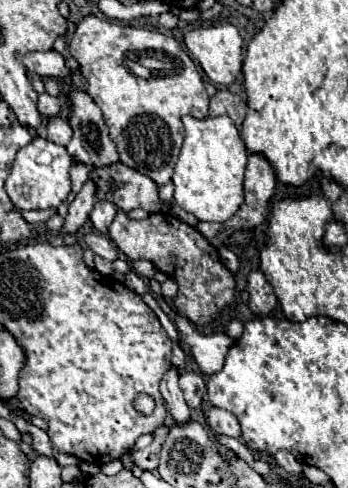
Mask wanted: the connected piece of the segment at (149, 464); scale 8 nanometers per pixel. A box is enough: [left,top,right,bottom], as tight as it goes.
[131,426,169,472]

